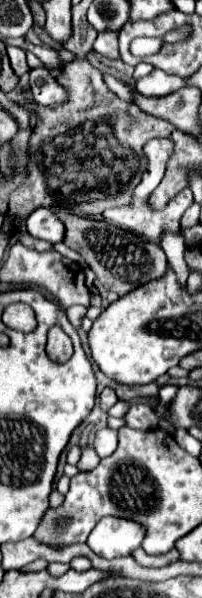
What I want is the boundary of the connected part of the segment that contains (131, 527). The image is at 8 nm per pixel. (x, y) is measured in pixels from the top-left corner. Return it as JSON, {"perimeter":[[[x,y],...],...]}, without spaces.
{"perimeter":[[[107,516],[89,534],[87,546],[101,558],[119,558],[129,556],[135,548],[141,546],[145,528],[133,520],[123,520],[117,516]]]}

